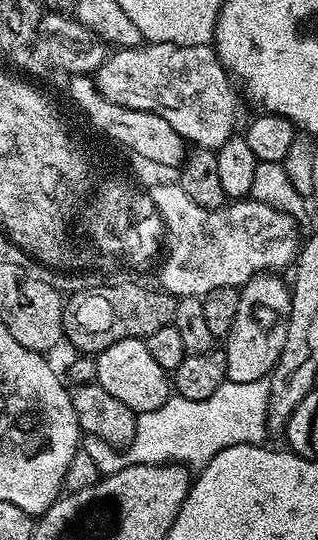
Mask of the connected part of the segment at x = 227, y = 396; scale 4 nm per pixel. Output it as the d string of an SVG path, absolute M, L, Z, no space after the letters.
M269 378L243 383L222 383L212 397L204 401L188 401L171 397L160 405L160 409L141 412L134 420L134 436L125 447L114 447L106 439L86 435L80 447L96 461L103 476L115 475L120 469L132 465L156 465L168 463L187 469L201 469L224 449L232 445L261 444L267 438Z

